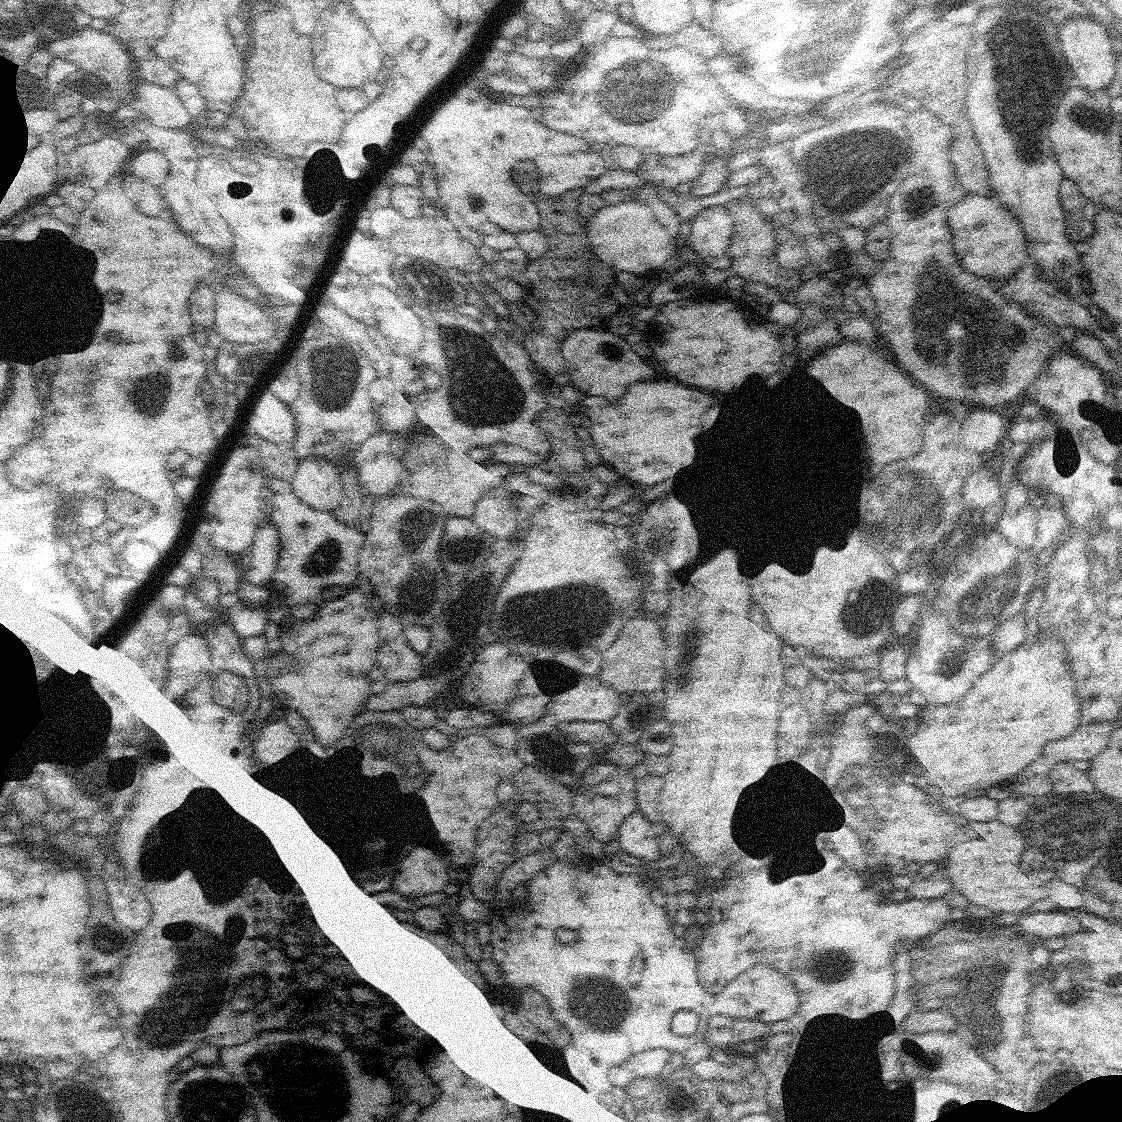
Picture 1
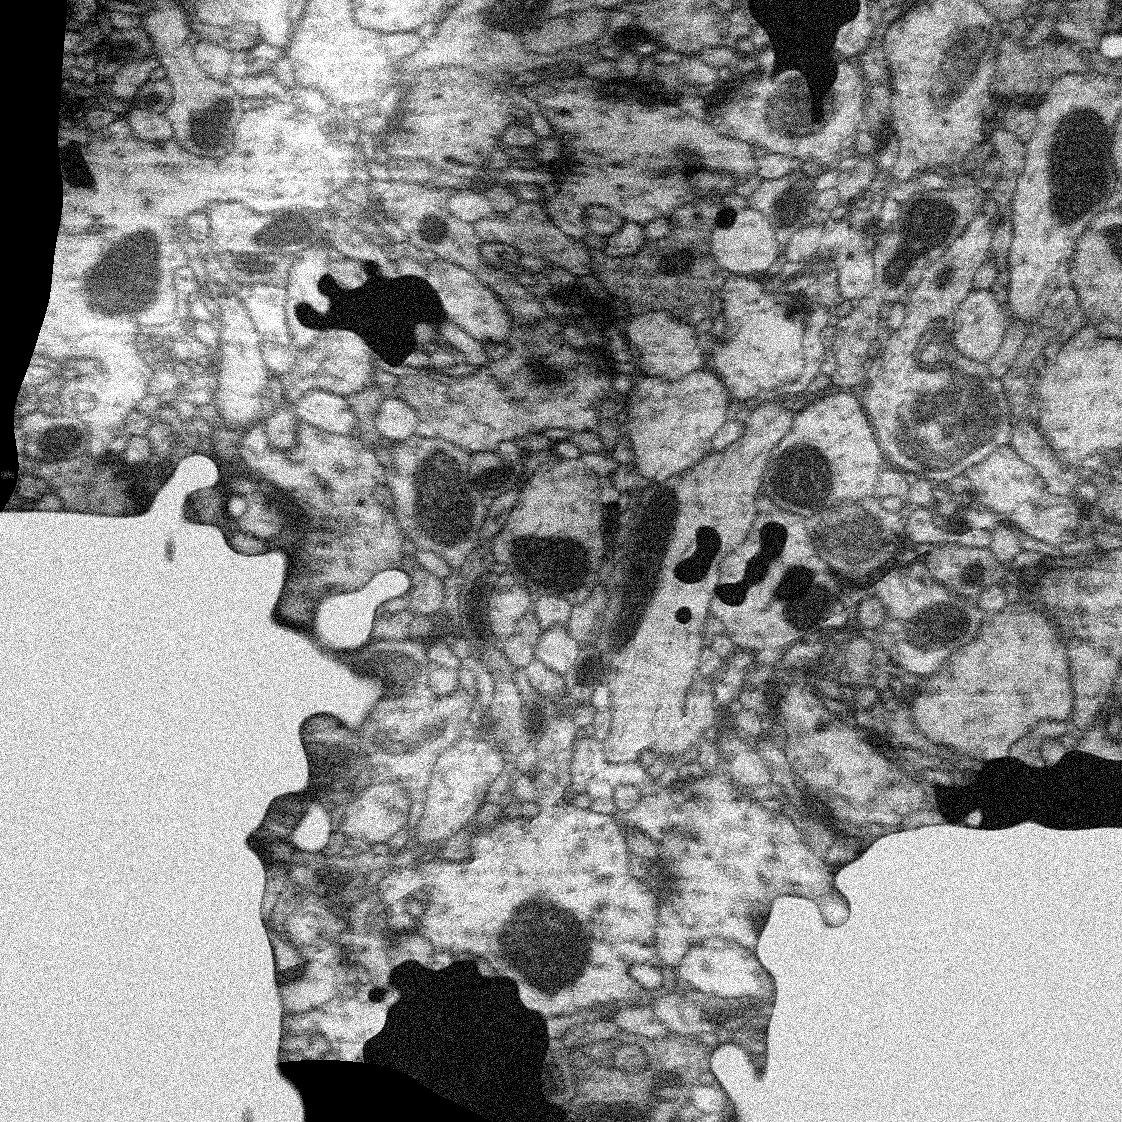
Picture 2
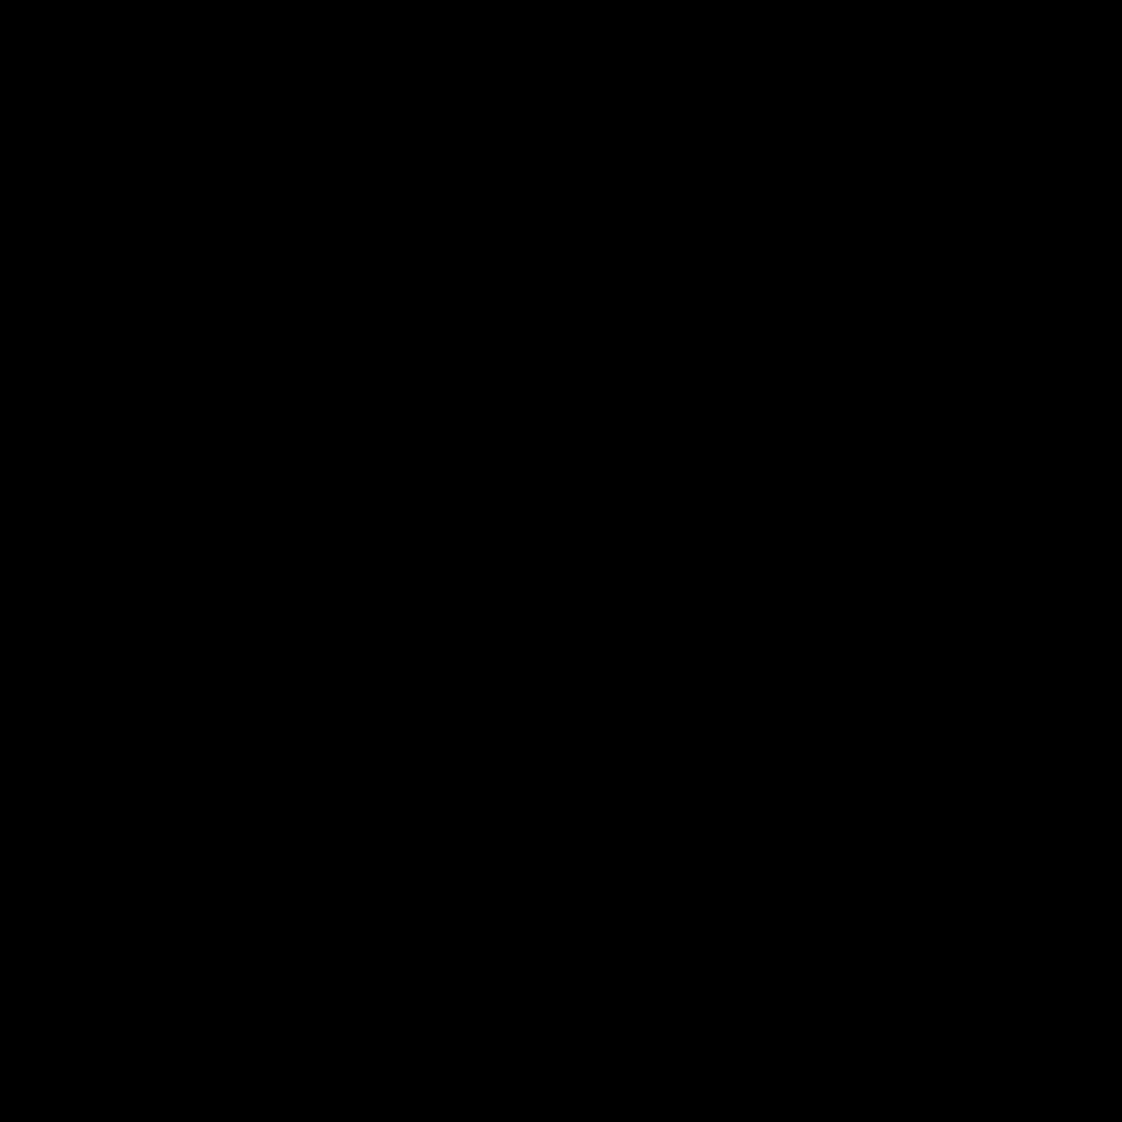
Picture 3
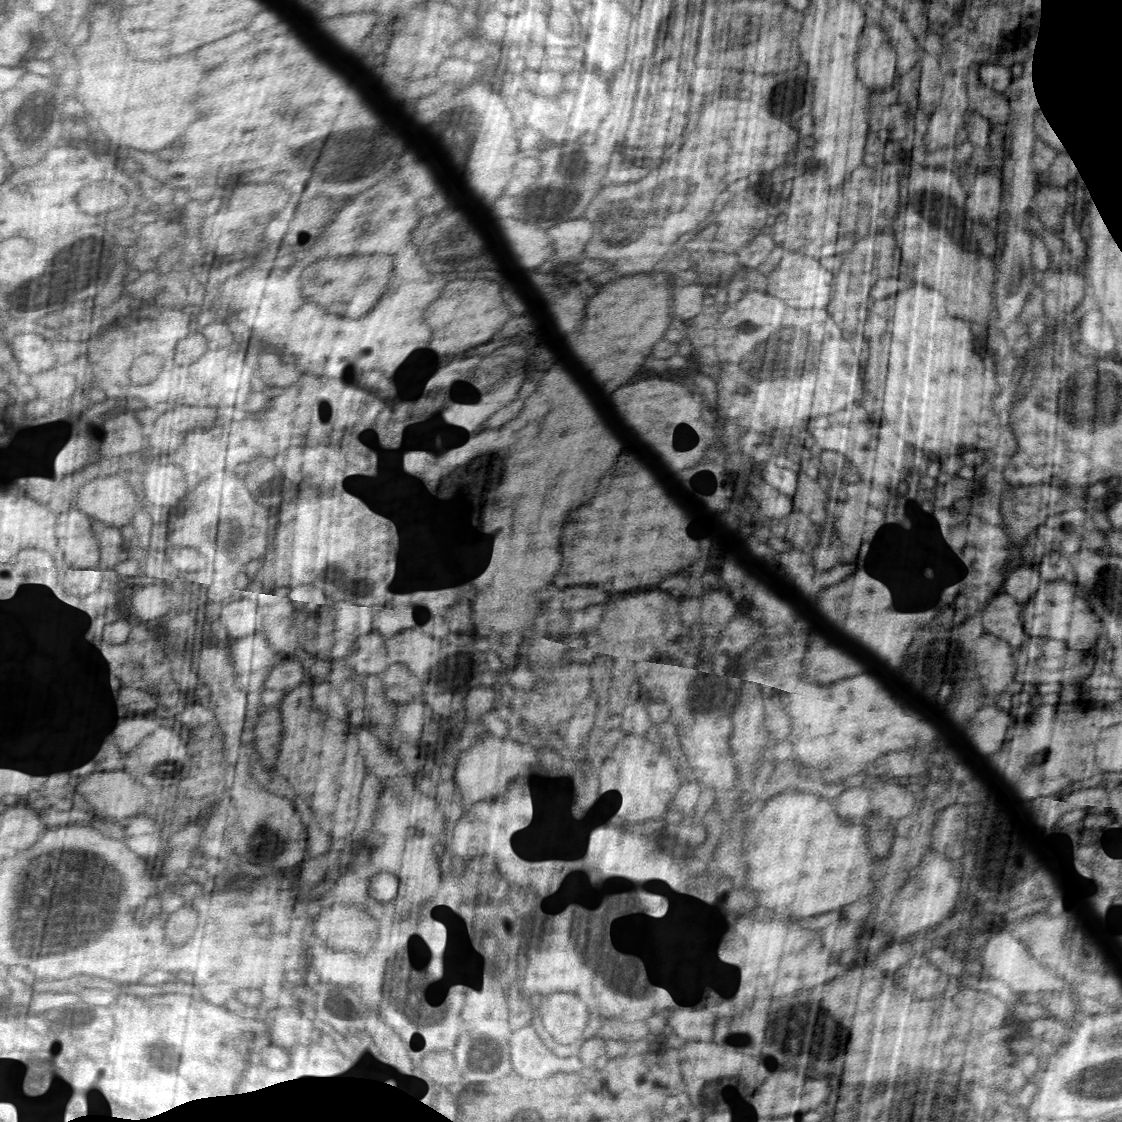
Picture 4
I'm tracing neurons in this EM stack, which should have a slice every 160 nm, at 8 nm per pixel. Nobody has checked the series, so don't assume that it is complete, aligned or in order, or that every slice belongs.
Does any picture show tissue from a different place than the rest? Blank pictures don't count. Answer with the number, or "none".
none

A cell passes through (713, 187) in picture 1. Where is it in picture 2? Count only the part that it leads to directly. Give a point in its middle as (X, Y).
(850, 184)

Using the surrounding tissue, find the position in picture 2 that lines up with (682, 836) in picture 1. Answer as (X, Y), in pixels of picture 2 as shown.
(640, 781)

